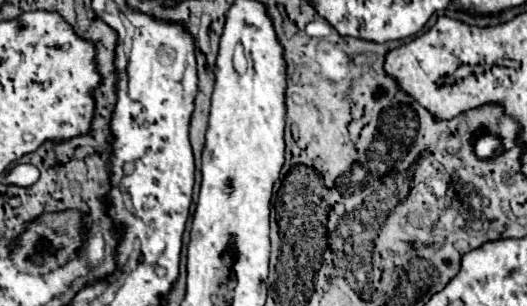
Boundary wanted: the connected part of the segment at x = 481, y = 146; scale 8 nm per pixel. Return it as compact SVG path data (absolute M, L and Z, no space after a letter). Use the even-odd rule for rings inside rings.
M484 134L482 138L476 138L476 154L478 158L492 158L494 154L500 152L500 138L492 136L492 134Z

